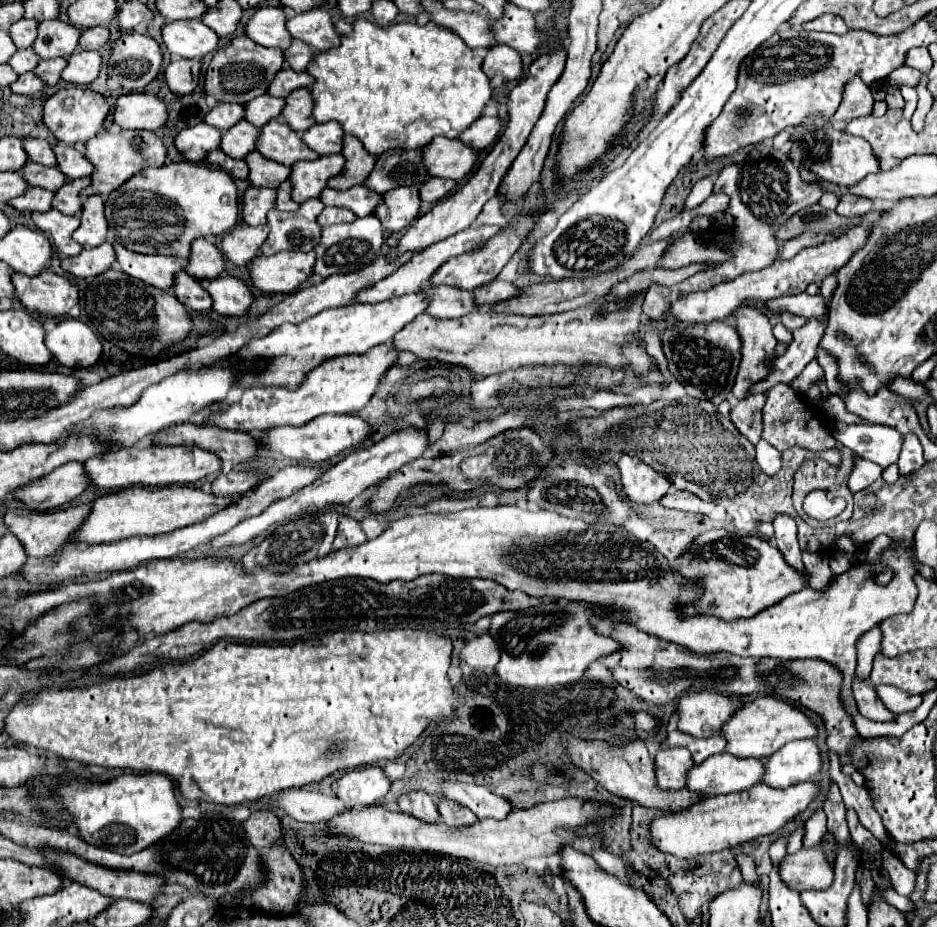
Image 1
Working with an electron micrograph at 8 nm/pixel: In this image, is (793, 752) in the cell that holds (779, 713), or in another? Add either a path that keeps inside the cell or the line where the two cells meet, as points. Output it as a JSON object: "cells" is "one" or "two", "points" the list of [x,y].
{"cells":"two","points":[[765,760],[768,757],[770,757],[770,755],[776,753],[776,751],[783,749],[784,745],[787,745],[792,741],[816,738]]}

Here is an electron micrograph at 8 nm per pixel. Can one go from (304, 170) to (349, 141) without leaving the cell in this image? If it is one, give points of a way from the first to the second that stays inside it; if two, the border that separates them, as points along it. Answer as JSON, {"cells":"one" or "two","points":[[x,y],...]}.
{"cells":"two","points":[[327,186],[327,180],[330,180],[333,176],[336,176],[338,173],[341,173],[342,169],[344,168],[345,159],[341,153]]}

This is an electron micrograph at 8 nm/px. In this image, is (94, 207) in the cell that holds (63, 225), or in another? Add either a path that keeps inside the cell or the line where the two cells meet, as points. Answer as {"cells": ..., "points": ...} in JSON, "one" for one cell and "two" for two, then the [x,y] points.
{"cells":"two","points":[[79,216],[80,226],[74,231],[74,233],[72,233],[72,239],[74,239],[76,243],[79,243],[83,248]]}

